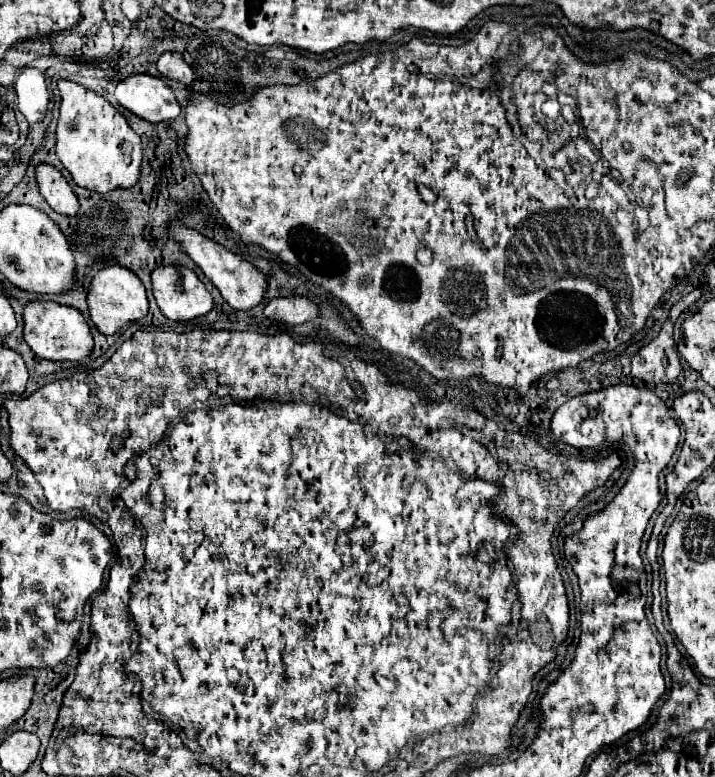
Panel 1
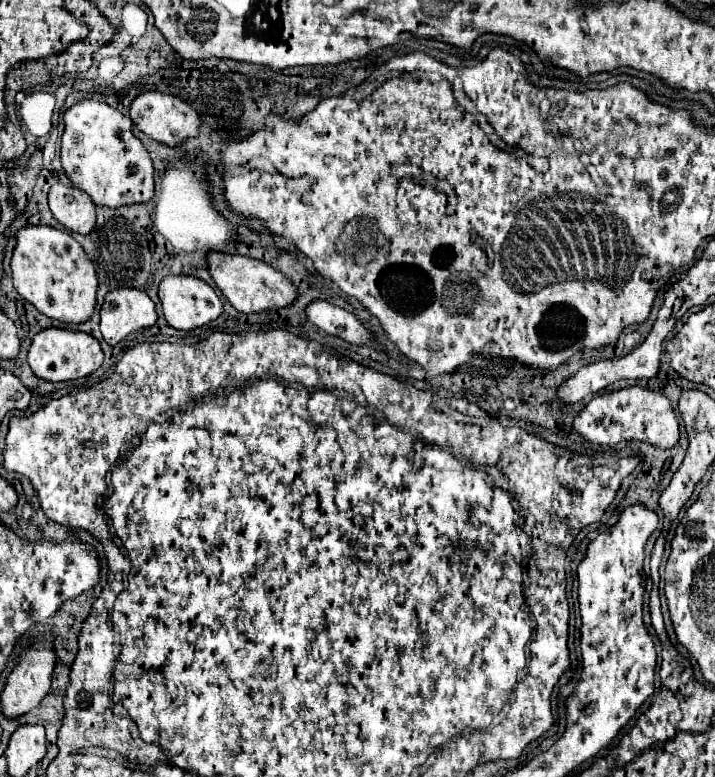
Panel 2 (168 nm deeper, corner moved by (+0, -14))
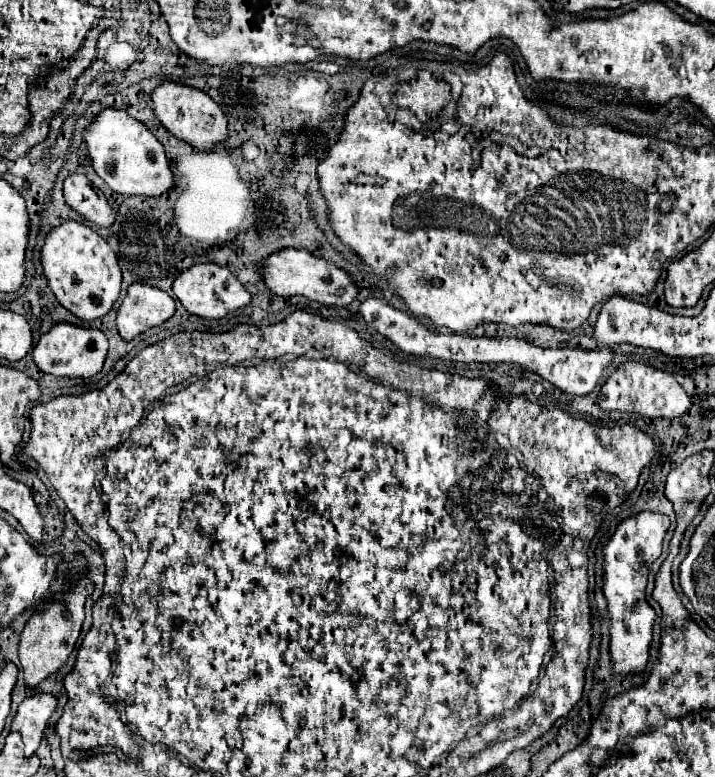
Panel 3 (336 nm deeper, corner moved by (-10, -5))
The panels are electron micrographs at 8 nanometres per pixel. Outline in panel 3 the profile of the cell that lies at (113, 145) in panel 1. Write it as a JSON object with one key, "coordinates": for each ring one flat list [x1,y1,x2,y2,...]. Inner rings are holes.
{"coordinates":[[104,108,86,126,82,140,92,160,92,168,114,192,124,196,162,196,174,186,164,146,140,120,128,116,124,110]]}

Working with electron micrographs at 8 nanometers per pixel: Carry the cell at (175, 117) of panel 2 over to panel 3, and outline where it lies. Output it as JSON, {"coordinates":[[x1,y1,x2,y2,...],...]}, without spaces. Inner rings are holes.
{"coordinates":[[164,80,150,92,150,98,154,104,154,114,162,122,162,126,176,138,188,142,190,146,210,150,214,144,226,140,226,116,206,92,172,80]]}

